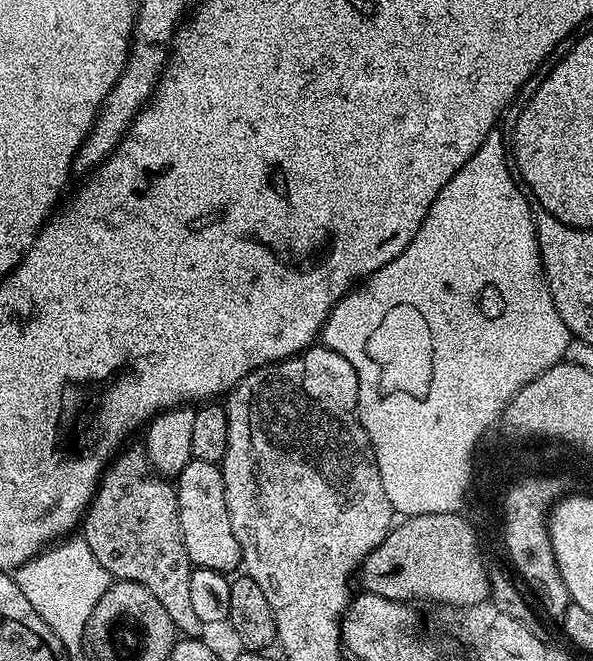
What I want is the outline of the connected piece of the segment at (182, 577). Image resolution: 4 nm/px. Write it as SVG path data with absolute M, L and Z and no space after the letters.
M143 447L130 448L121 451L100 477L100 485L84 514L82 539L86 546L90 546L90 554L94 554L94 558L98 558L98 562L102 562L102 566L116 580L129 580L146 586L146 590L150 590L150 594L154 594L154 598L162 602L166 614L170 614L170 622L174 622L181 637L199 637L205 631L206 625L198 622L190 598L190 574L194 565L186 554L186 542L182 538L175 487L154 471Z

